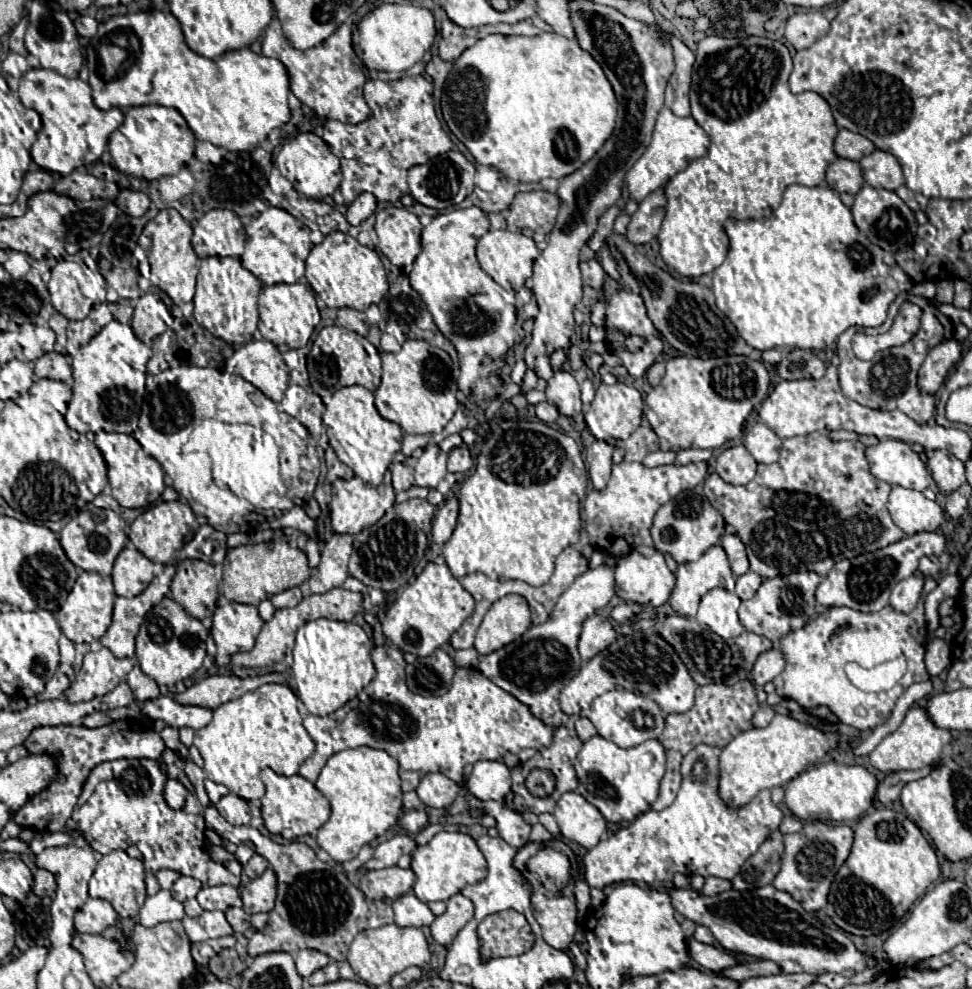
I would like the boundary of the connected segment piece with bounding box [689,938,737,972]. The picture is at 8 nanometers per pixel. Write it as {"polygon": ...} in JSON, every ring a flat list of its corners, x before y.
{"polygon":[[695,938,689,940,689,952,691,952,691,958,697,960,705,970,723,970,727,966,735,966,735,958,725,952,725,950,719,950,715,946,707,946,707,944,701,944,701,942,695,942]]}

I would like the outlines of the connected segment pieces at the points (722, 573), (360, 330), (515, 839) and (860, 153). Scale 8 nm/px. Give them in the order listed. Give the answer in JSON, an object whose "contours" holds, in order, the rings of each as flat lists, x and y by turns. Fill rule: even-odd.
{"contours":[[[719,544,711,546,697,562,681,564,675,578,677,584,671,592,669,604,679,616,689,618,697,614,699,600,707,590,725,588,731,592,735,588,727,554]],[[339,308,337,310,337,324,341,324,347,330,355,330,361,336,367,336,367,332,369,332,367,316,359,310,353,310,353,308]],[[467,794,467,800,469,800,471,806,483,808,487,814,491,814,491,816,497,820,497,826,495,826,495,828,497,828,499,836,501,836,507,844,511,844,511,846,515,846,515,848,521,848,523,844,529,842,531,826,521,818,519,812,509,810,503,802,493,802,493,800,491,800,491,802,485,802,485,804,483,804,483,802,475,800,475,798,469,796,469,794]],[[839,130,837,138,835,138,835,152,841,158,847,160,861,160,863,156,871,154,875,150,875,144,871,140,867,140,861,134,855,134,851,130]]]}

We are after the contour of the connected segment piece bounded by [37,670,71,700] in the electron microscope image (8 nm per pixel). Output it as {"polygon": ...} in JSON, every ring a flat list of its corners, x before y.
{"polygon":[[57,670,55,676,45,684,45,690,37,694,37,700,53,700,53,698,61,698,63,692,65,692,69,686,71,686,69,678,67,678,61,670]]}

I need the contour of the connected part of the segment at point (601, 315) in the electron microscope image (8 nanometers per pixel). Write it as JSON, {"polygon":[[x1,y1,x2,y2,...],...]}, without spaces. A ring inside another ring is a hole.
{"polygon":[[598,299,591,313,591,322,596,327,605,325,605,312,607,303,604,299]]}

